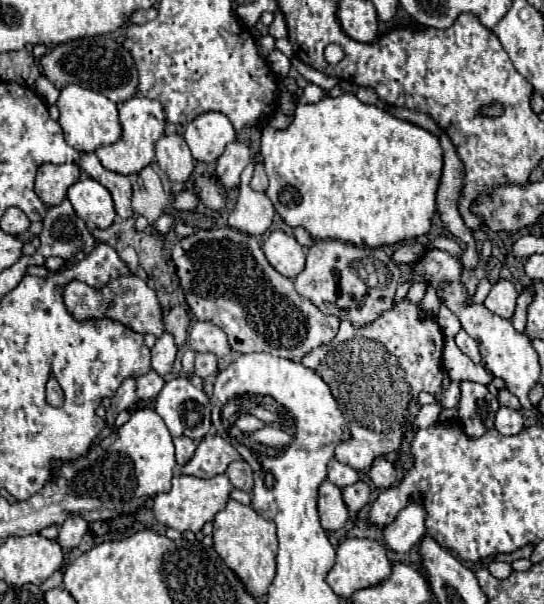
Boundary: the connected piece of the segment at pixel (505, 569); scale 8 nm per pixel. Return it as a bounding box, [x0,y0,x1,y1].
[489,561,511,579]

